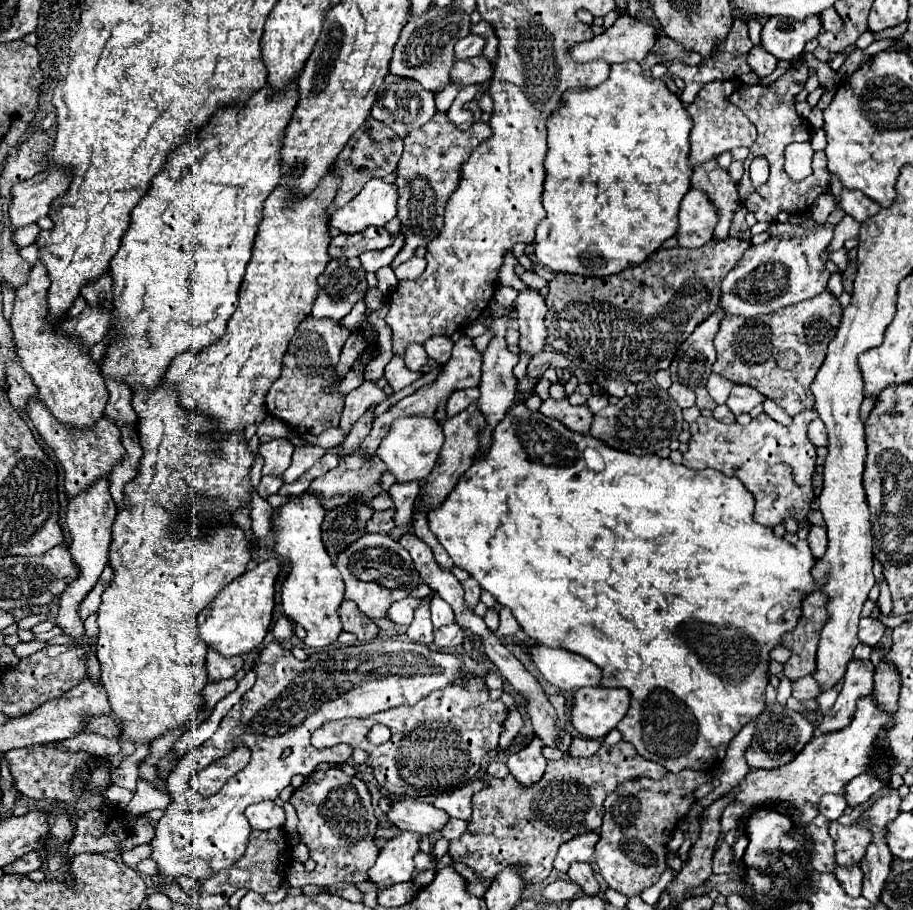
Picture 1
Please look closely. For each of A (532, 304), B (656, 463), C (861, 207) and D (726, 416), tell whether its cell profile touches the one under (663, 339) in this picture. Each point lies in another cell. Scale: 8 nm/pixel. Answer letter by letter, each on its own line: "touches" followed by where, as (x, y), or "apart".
A: touches (545, 324)
B: apart
C: apart
D: apart

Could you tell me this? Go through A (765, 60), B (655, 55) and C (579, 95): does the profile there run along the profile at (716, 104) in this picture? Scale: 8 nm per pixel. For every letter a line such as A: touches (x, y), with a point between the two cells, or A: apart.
A: apart
B: apart
C: touches (689, 136)

